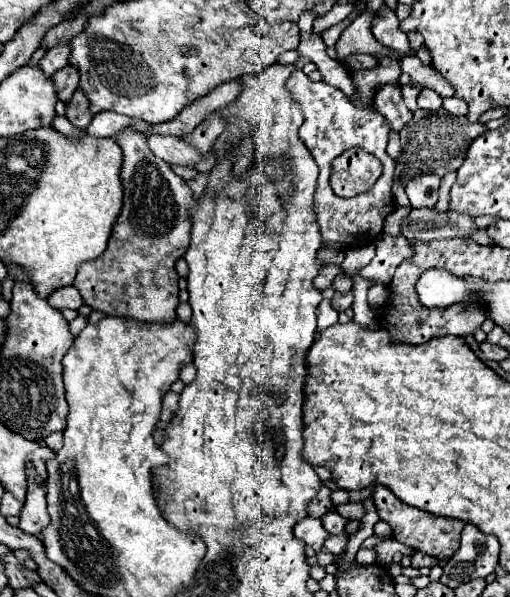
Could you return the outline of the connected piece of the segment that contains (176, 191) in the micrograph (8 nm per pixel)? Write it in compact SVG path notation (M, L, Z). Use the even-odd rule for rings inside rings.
M127 126L117 134L117 142L123 150L123 210L113 226L105 254L81 264L73 286L93 310L141 322L171 324L177 318L175 308L179 304L179 274L175 262L183 258L189 248L189 208L195 206L197 198L165 160L149 152L145 132Z

